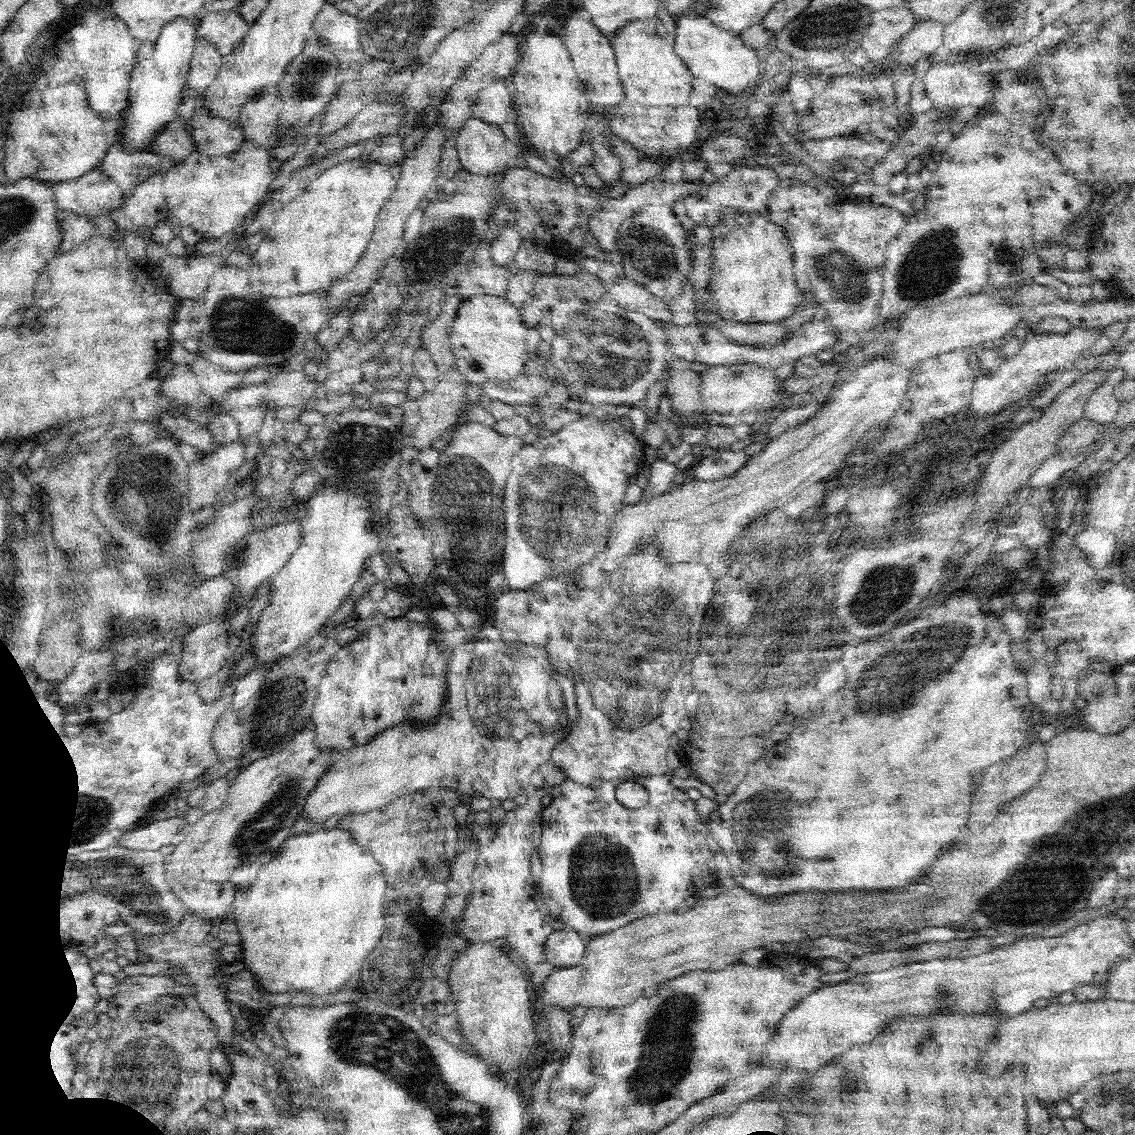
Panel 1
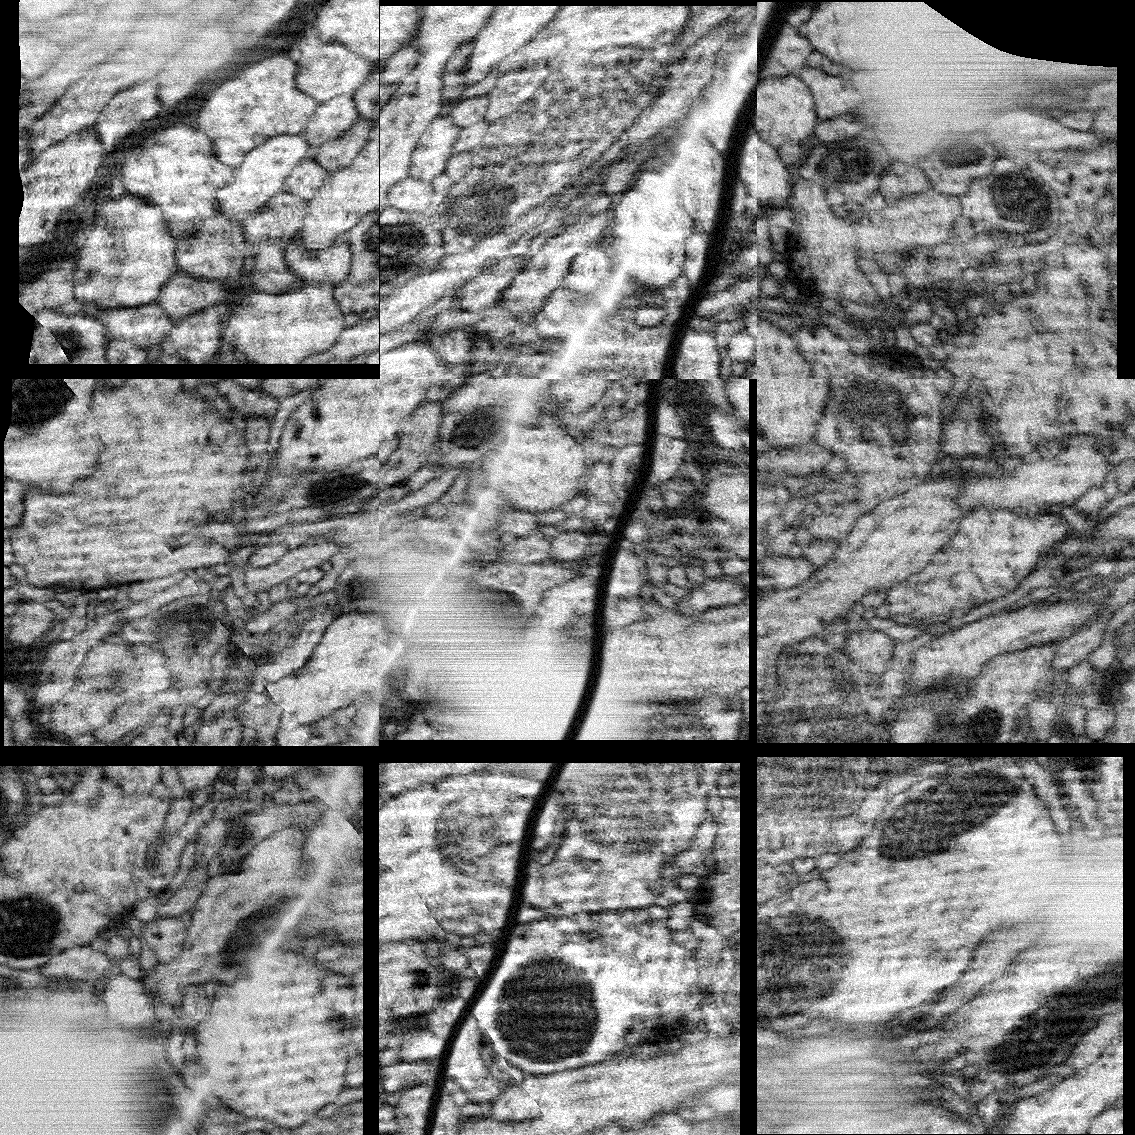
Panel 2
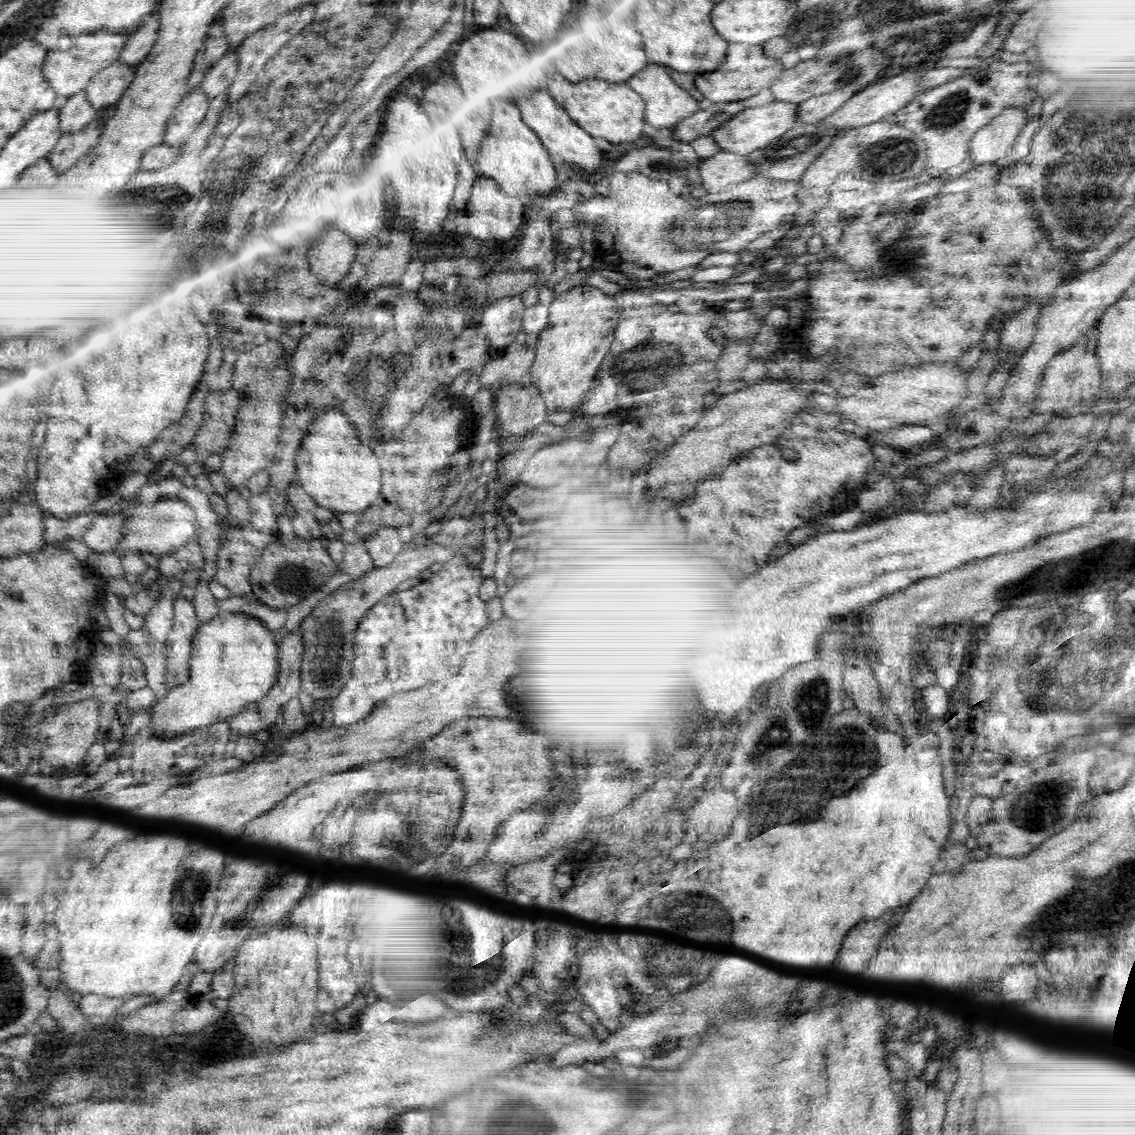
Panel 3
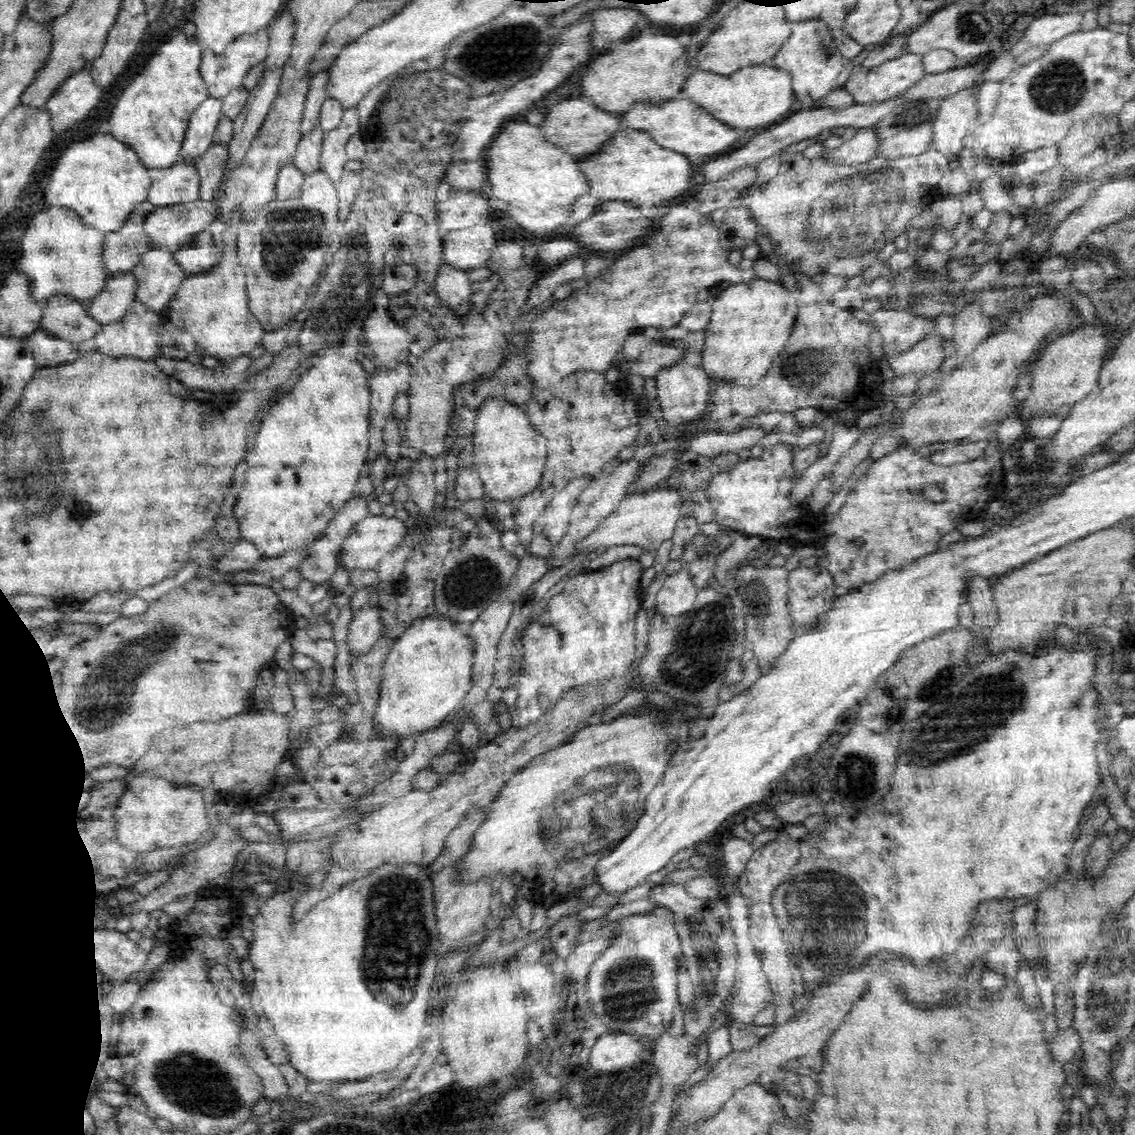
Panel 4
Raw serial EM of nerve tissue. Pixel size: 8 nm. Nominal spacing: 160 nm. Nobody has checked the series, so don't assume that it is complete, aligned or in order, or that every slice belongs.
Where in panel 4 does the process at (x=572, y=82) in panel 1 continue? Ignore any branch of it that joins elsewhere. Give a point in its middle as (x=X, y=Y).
(x=537, y=179)

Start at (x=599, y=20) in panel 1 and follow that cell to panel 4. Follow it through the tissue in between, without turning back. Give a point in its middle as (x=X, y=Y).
(x=644, y=73)

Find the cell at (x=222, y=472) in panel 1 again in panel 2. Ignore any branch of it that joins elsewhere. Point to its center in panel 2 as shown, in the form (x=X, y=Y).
(x=256, y=579)

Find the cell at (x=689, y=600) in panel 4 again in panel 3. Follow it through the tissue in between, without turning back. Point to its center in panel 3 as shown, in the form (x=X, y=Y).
(x=519, y=602)

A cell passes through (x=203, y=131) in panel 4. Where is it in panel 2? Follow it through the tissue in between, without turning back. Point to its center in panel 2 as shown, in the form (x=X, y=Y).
(x=263, y=176)

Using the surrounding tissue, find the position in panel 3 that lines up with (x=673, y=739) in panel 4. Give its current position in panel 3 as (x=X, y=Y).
(x=509, y=768)

